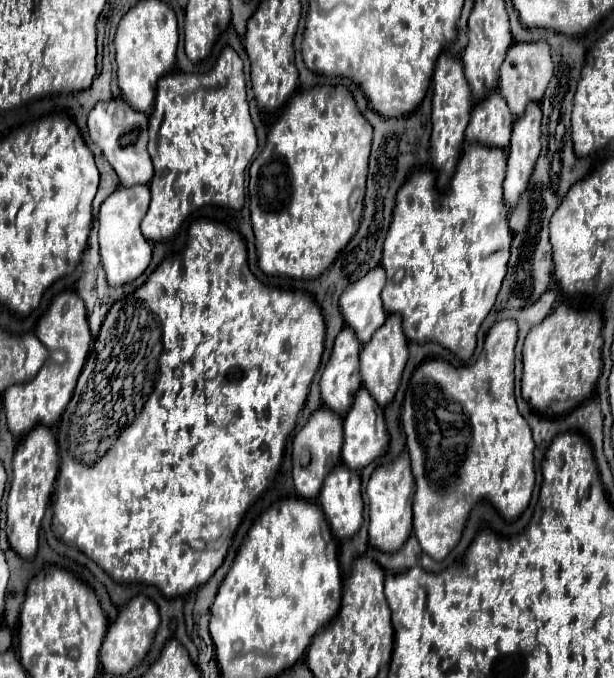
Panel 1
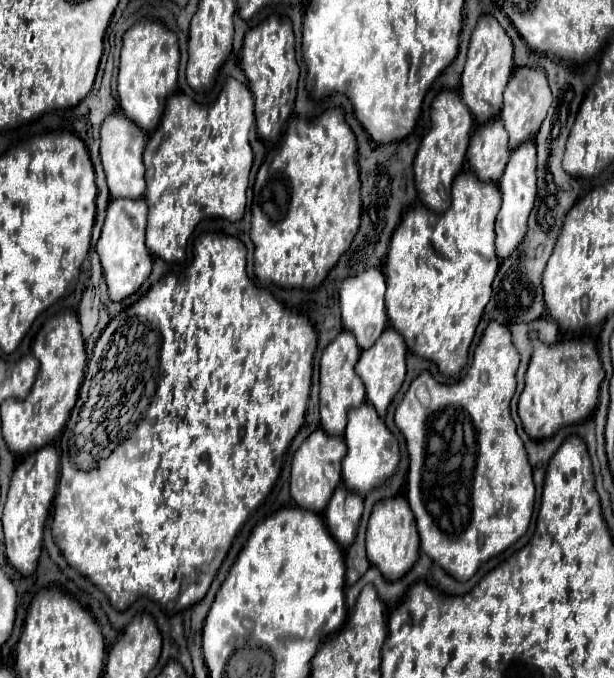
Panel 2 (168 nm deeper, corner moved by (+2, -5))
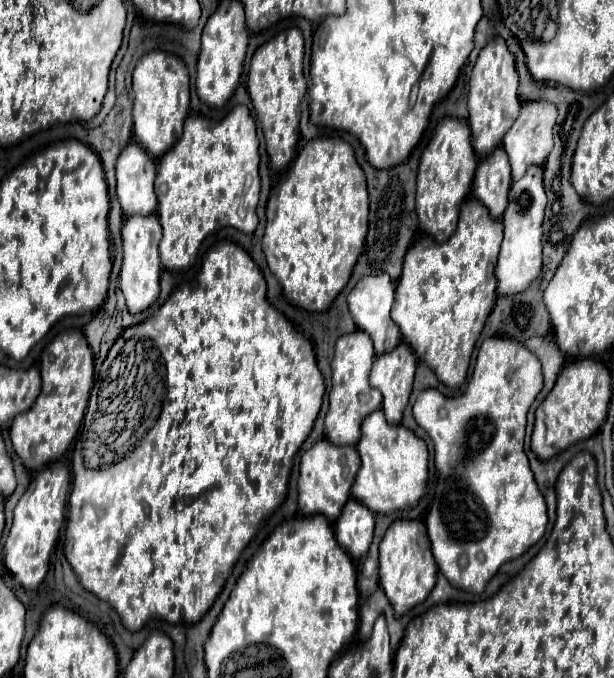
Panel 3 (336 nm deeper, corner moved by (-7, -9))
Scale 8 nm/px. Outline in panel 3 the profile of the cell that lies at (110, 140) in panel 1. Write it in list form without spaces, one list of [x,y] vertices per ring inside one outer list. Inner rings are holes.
[[[130,142],[122,150],[122,156],[118,156],[116,160],[118,200],[126,216],[146,216],[156,212],[154,176],[156,162],[152,160],[152,156],[136,142]]]

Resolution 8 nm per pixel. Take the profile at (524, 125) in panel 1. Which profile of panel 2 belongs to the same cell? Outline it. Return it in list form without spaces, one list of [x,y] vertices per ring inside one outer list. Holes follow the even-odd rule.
[[[521,144],[521,148],[517,148],[517,152],[511,154],[507,168],[499,180],[499,190],[503,196],[503,204],[497,216],[497,224],[495,224],[495,246],[497,246],[497,258],[499,262],[507,260],[513,250],[523,242],[525,234],[527,234],[527,218],[531,214],[535,196],[537,196],[537,154],[535,154],[535,144]]]

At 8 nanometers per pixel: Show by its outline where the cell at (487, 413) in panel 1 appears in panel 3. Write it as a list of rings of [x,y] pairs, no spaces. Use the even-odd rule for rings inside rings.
[[[494,336],[494,338],[486,338],[480,346],[478,358],[476,358],[476,368],[472,372],[472,378],[464,390],[464,394],[454,396],[454,398],[446,398],[442,396],[436,388],[426,388],[418,394],[416,404],[414,404],[414,420],[424,428],[424,432],[432,438],[434,442],[434,468],[436,468],[436,482],[434,482],[434,500],[426,512],[426,528],[428,528],[428,538],[432,542],[432,554],[436,558],[436,564],[440,568],[440,572],[448,578],[448,582],[456,588],[462,588],[466,592],[482,592],[486,582],[498,572],[498,568],[504,562],[510,562],[514,558],[518,558],[520,554],[524,554],[532,544],[536,544],[548,524],[548,516],[546,516],[546,502],[538,490],[538,484],[534,480],[534,474],[530,470],[530,462],[528,456],[524,452],[524,430],[526,430],[526,414],[530,404],[534,402],[534,398],[538,396],[538,392],[542,390],[542,372],[540,372],[540,360],[518,340],[506,340],[506,336]]]

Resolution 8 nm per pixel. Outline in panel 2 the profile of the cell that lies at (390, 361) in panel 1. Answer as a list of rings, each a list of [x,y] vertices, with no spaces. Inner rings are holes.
[[[387,328],[381,334],[381,338],[377,340],[377,344],[373,344],[369,350],[361,352],[361,358],[359,358],[357,366],[355,366],[357,376],[363,380],[363,384],[367,388],[367,402],[375,406],[375,410],[379,412],[381,418],[385,418],[393,396],[399,392],[399,388],[403,384],[403,378],[405,378],[405,356],[407,356],[407,346],[405,346],[403,336],[397,330]]]

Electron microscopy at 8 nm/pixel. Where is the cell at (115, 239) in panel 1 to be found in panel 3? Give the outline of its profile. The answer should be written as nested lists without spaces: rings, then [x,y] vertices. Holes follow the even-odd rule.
[[[156,214],[148,216],[126,216],[122,224],[122,250],[124,250],[124,262],[120,270],[120,290],[126,298],[126,306],[130,314],[146,310],[150,304],[156,302],[160,294],[160,258],[158,258],[158,244],[160,244],[162,228]]]

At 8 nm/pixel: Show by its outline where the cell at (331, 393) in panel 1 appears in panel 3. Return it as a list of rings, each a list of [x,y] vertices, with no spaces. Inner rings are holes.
[[[356,330],[352,334],[340,336],[334,348],[332,360],[332,390],[330,390],[330,408],[326,414],[326,438],[332,444],[356,446],[360,436],[360,422],[366,414],[374,412],[382,404],[382,394],[368,384],[368,372],[374,362],[374,348],[366,332]]]

